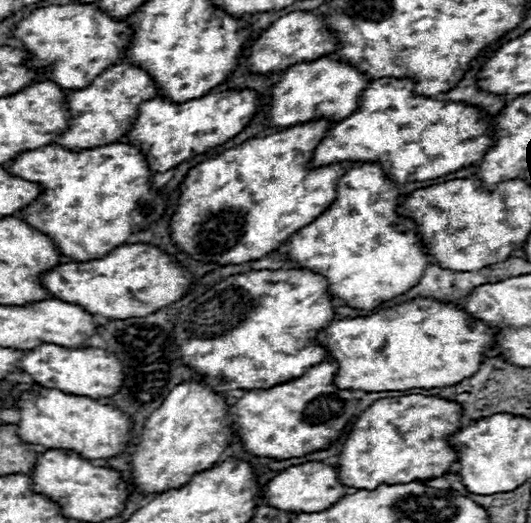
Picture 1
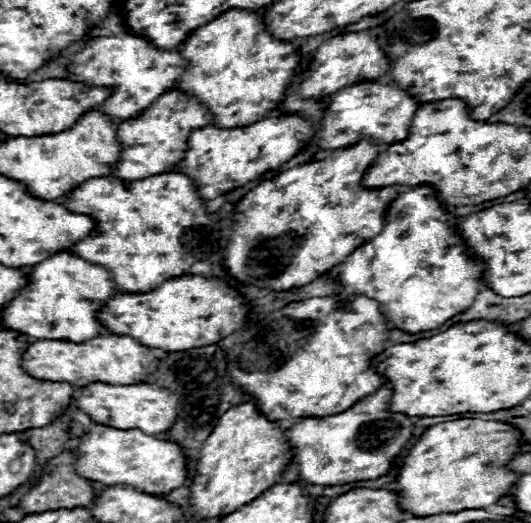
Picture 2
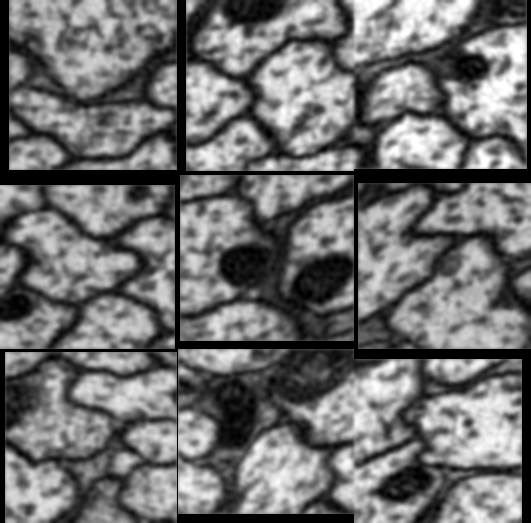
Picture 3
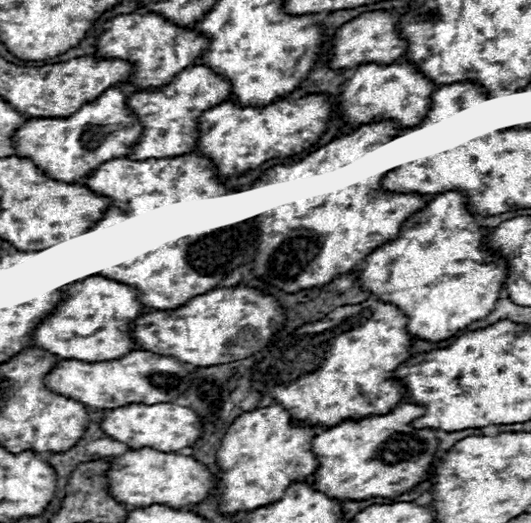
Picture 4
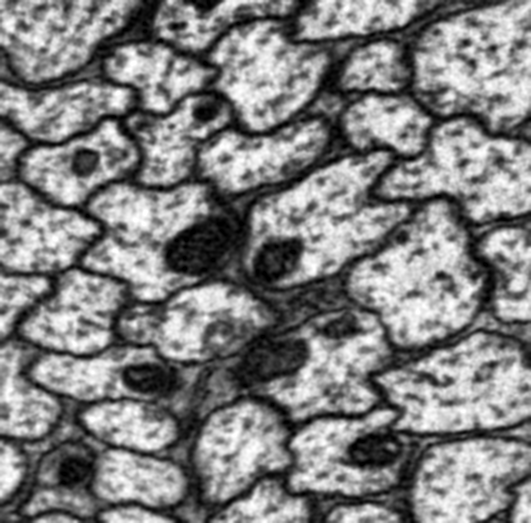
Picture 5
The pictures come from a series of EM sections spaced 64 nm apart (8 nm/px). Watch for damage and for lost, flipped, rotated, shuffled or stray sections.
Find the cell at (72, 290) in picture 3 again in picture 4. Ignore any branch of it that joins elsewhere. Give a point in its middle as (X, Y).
(35, 212)

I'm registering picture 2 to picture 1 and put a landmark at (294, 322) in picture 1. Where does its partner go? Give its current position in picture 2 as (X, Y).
(338, 350)

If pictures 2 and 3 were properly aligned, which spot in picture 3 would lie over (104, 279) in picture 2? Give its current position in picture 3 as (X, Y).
(139, 317)

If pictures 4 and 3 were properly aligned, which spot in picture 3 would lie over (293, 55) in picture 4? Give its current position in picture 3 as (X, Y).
(353, 105)

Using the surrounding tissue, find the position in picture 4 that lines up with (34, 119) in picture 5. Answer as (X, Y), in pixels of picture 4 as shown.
(43, 96)

